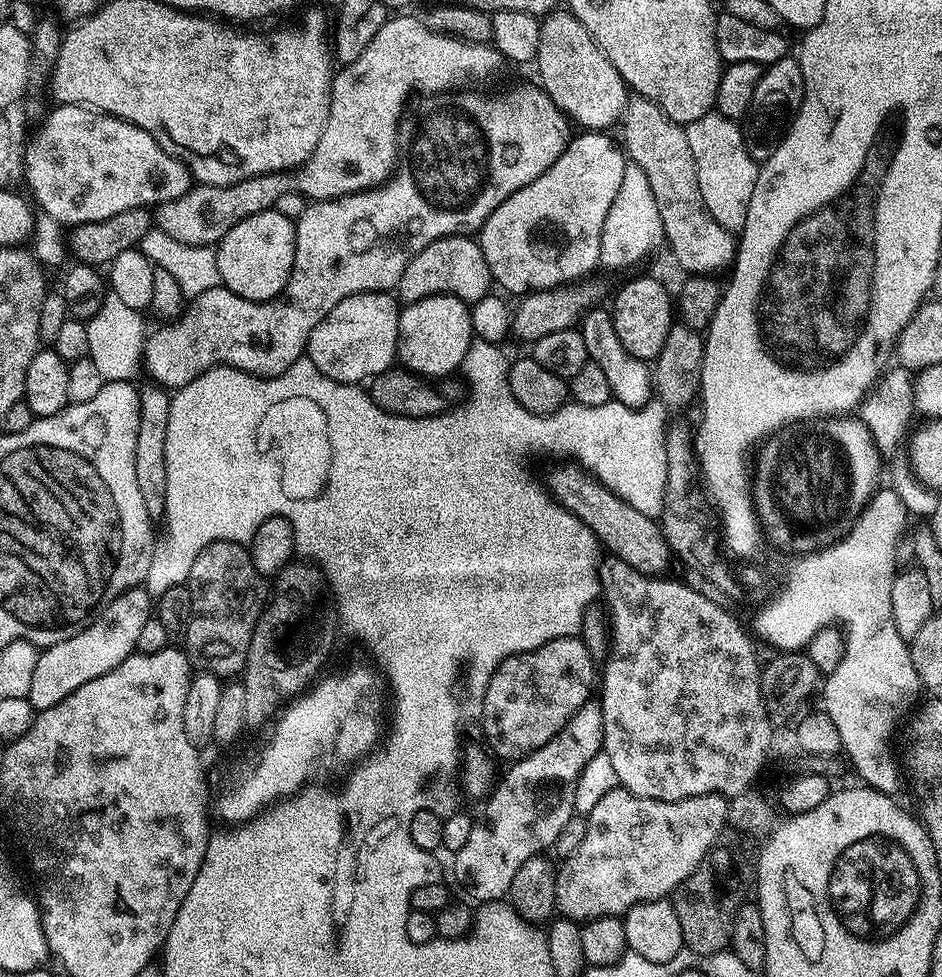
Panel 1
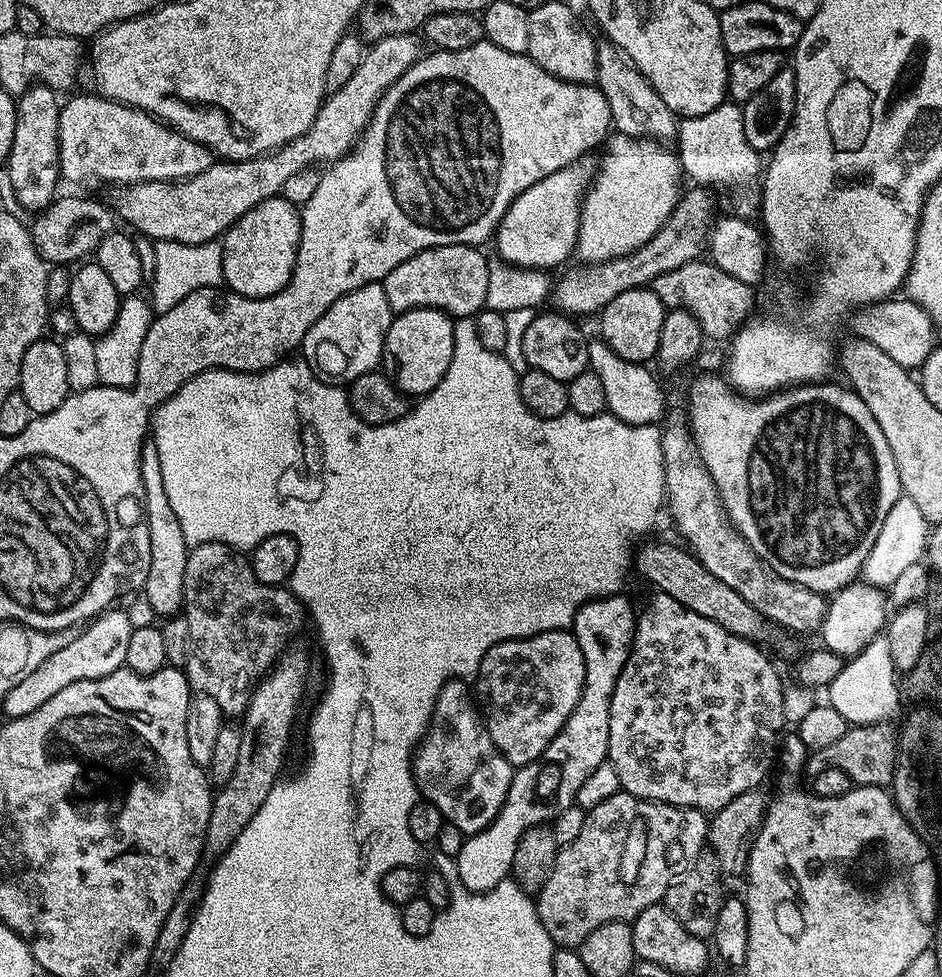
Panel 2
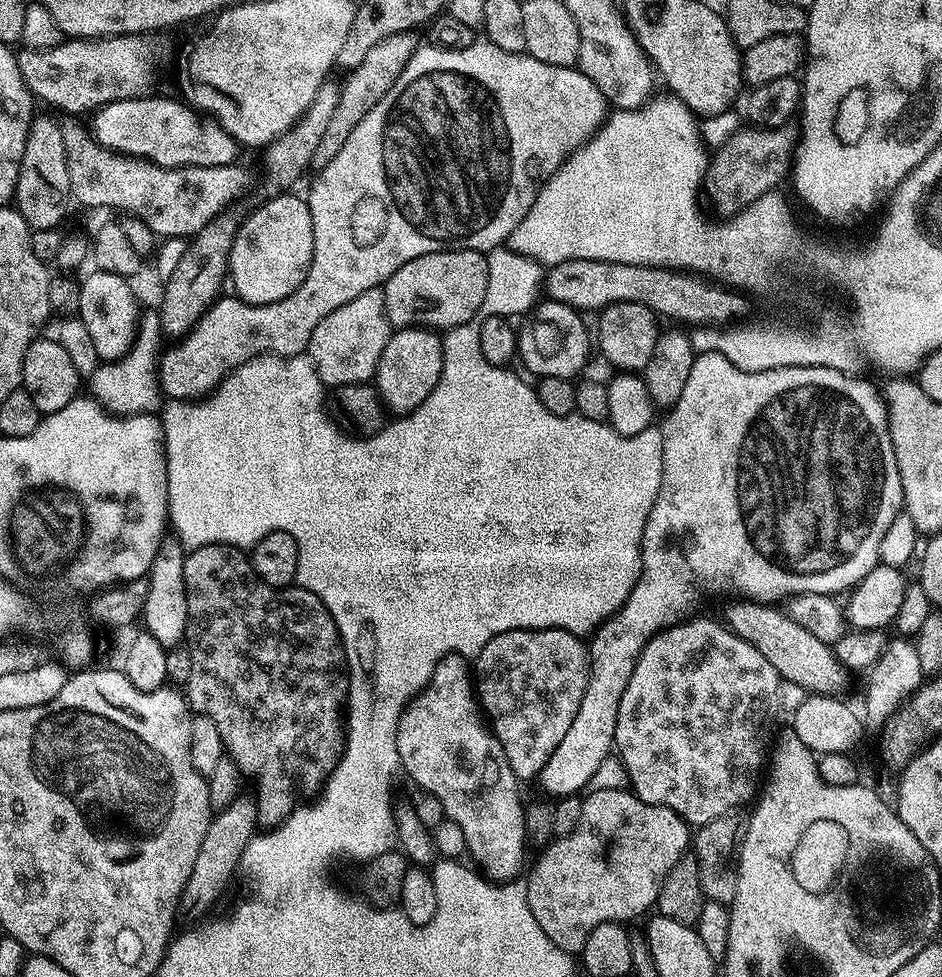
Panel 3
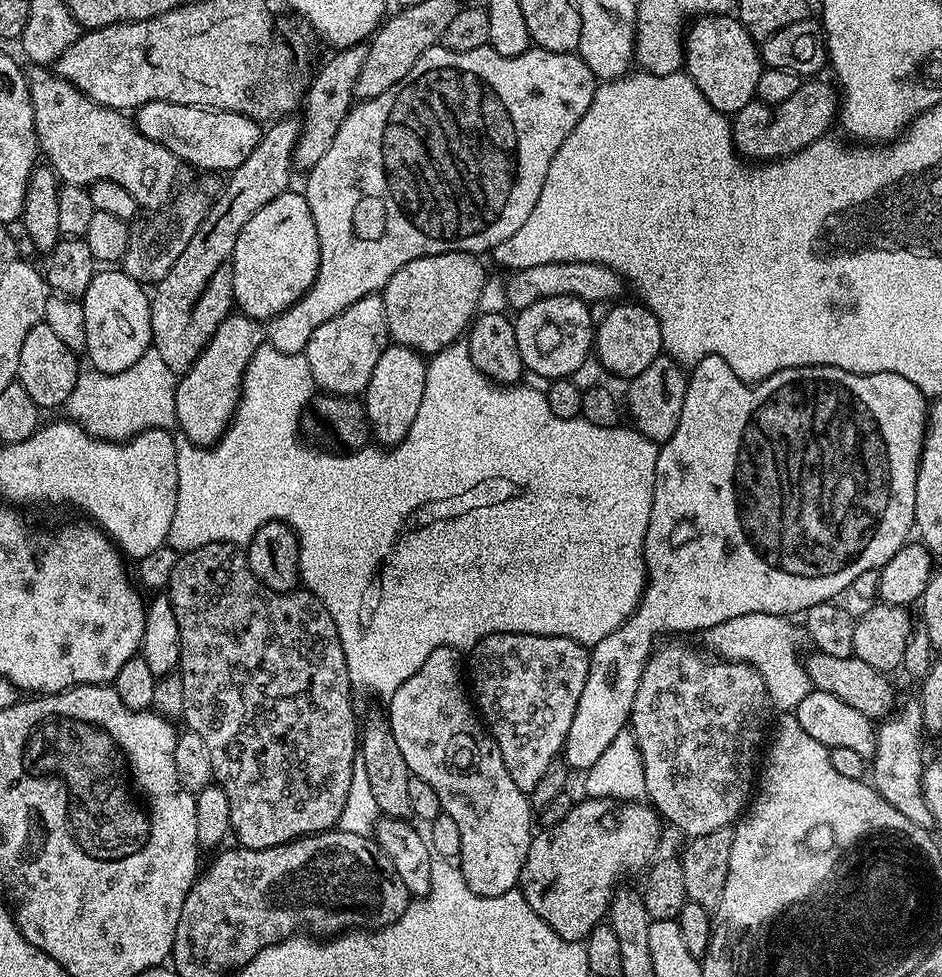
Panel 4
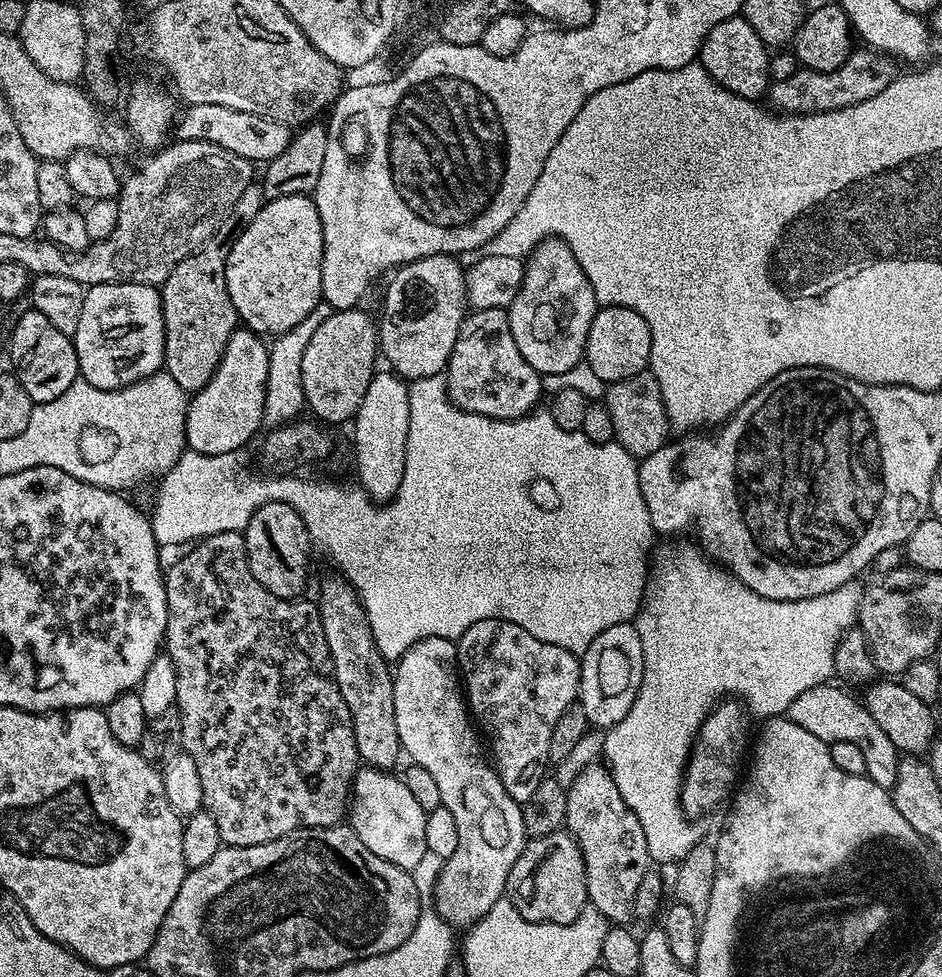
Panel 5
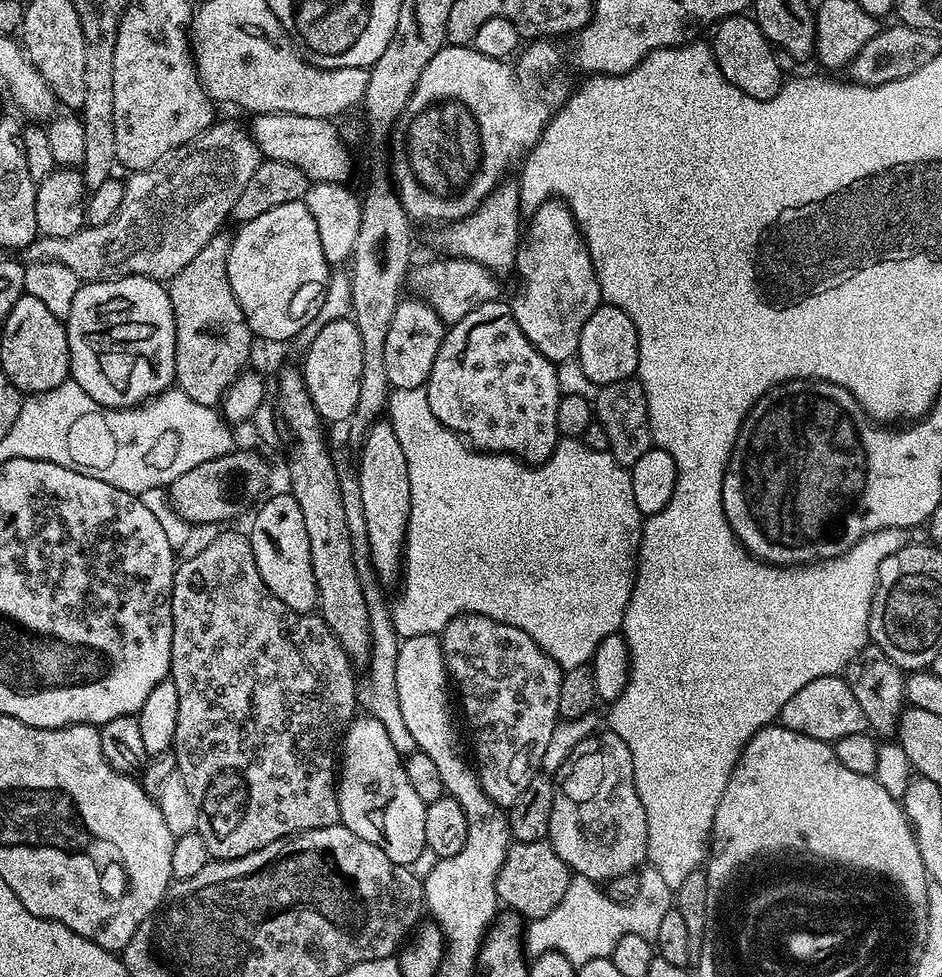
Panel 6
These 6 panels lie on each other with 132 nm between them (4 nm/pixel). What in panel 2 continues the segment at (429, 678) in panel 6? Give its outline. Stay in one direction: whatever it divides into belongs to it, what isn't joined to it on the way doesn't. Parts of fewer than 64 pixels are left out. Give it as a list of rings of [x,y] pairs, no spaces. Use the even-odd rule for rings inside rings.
[[[453,678],[447,680],[436,699],[432,711],[432,720],[428,723],[428,730],[424,739],[420,741],[412,762],[412,774],[416,778],[419,795],[428,800],[444,816],[447,823],[458,826],[465,837],[488,828],[494,822],[496,815],[502,810],[506,802],[507,792],[510,790],[514,765],[496,749],[484,724],[483,715],[474,699],[474,692],[468,688],[463,679]]]

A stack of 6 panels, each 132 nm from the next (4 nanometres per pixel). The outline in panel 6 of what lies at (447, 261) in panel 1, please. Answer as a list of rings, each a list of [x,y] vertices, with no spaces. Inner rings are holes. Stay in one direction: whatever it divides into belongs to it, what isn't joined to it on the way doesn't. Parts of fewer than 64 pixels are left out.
[[[419,298],[401,299],[394,310],[394,318],[390,318],[390,331],[386,333],[386,378],[392,388],[410,390],[424,388],[430,378],[430,370],[434,370],[434,358],[438,358],[438,350],[444,341],[446,325],[438,318],[438,314],[424,300]]]

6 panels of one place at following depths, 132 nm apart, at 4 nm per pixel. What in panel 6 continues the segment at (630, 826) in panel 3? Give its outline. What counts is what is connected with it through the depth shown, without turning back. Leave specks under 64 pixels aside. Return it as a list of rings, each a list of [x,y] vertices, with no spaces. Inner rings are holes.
[[[516,842],[505,852],[504,861],[496,875],[496,899],[517,917],[528,916],[529,921],[534,921],[550,914],[550,910],[554,910],[562,902],[572,878],[573,873],[548,842]]]

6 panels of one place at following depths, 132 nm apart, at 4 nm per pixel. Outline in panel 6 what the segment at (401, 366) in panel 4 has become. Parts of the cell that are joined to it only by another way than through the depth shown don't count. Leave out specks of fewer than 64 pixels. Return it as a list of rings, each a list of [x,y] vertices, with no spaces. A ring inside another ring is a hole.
[[[381,418],[368,429],[363,441],[364,449],[360,452],[360,470],[358,469],[358,477],[362,492],[362,511],[365,515],[366,529],[369,535],[369,554],[372,558],[373,570],[381,581],[392,580],[401,575],[402,557],[404,555],[404,540],[408,536],[408,519],[410,518],[410,474],[406,470],[406,454],[402,454],[402,444],[398,442],[398,434],[394,434],[391,423],[387,419]]]

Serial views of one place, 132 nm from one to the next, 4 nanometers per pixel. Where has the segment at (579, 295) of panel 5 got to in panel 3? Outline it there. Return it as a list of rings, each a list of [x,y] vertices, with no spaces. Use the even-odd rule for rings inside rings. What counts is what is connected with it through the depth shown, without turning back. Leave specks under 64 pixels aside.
[[[545,299],[532,308],[528,320],[518,332],[518,356],[533,372],[533,377],[553,376],[554,378],[576,378],[581,375],[588,360],[590,328],[584,325],[585,317],[569,304]]]

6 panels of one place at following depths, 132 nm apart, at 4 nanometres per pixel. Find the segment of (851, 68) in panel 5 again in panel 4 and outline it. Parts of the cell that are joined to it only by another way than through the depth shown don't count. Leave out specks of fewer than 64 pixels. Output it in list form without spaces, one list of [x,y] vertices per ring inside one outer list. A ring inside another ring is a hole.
[[[808,78],[786,102],[773,106],[754,98],[742,106],[730,120],[732,145],[737,153],[752,162],[775,162],[821,139],[838,116],[838,92],[829,84],[823,84],[820,78]]]

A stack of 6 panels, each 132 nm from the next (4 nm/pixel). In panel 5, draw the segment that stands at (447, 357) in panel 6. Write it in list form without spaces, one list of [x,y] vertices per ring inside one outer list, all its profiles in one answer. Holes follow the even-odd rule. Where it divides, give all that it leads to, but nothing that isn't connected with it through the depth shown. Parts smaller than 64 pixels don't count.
[[[478,308],[469,311],[465,315],[462,326],[458,330],[458,342],[454,342],[454,350],[448,359],[446,379],[448,381],[448,396],[451,398],[454,406],[458,406],[470,414],[482,414],[486,418],[494,418],[495,420],[517,420],[518,418],[529,415],[539,405],[536,403],[539,402],[540,396],[542,397],[542,377],[540,373],[534,370],[534,366],[530,366],[530,362],[526,362],[526,358],[522,358],[522,350],[518,350],[518,342],[514,342],[514,334],[510,334],[508,314],[503,308],[491,308],[490,310]]]

